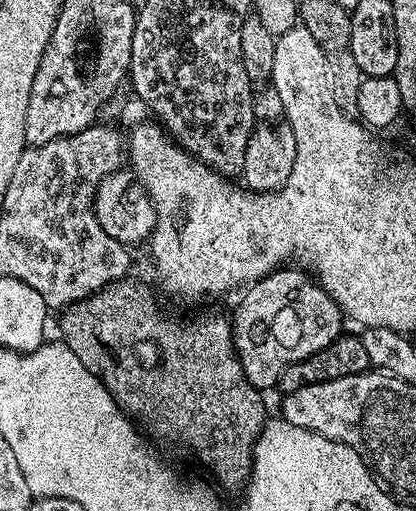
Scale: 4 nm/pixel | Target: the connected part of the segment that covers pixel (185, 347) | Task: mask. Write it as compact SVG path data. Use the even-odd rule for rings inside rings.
M126 276L120 278L119 284L115 284L115 286L105 285L103 289L101 289L99 296L87 299L85 304L81 304L81 306L75 306L75 308L71 310L71 314L65 316L63 330L65 330L65 336L67 336L69 344L73 346L73 350L81 355L81 359L84 359L84 361L88 363L88 366L95 368L95 370L99 370L99 372L105 376L107 384L111 386L111 390L117 394L117 398L123 403L125 413L133 419L134 423L136 423L154 443L166 442L169 446L186 446L186 448L213 473L214 479L212 478L212 481L216 483L222 491L240 491L242 487L244 487L245 483L249 480L249 474L253 470L253 449L257 443L257 438L261 434L261 429L263 429L266 424L267 413L265 414L265 402L261 399L264 398L262 391L255 389L255 387L249 383L247 376L243 372L237 350L233 347L233 324L226 315L224 318L221 314L201 314L198 318L191 319L190 322L180 322L177 318L168 318L168 316L161 311L161 306L157 303L156 296L153 295L143 283L136 282L133 276Z

